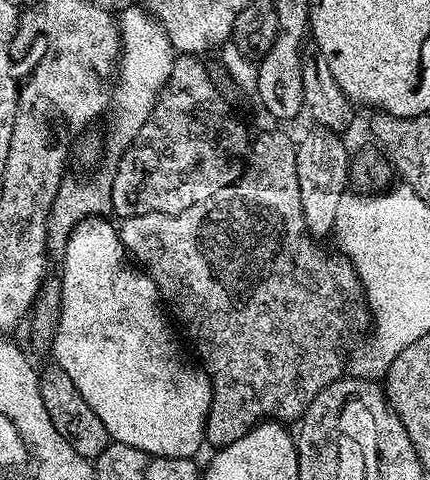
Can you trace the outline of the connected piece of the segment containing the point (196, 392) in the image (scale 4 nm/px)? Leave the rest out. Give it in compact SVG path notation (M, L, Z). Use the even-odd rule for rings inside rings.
M87 217L71 231L59 274L61 314L52 360L67 371L113 441L139 447L150 458L196 458L205 441L213 388L196 360L185 361L156 283L140 268L128 269L125 261L118 226L109 219Z

